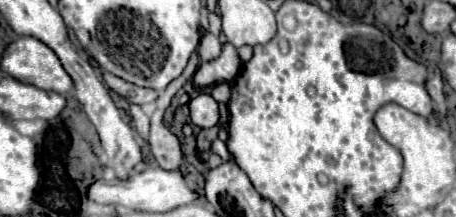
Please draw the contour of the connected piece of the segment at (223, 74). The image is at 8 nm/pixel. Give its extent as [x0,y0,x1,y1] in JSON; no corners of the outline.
[193,42,239,90]

